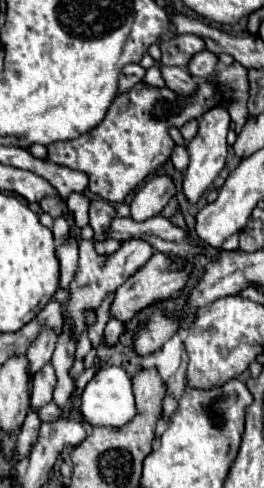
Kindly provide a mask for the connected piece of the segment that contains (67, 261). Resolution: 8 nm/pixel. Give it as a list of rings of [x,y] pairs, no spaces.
[[[73,236],[57,248],[57,258],[61,262],[61,286],[53,298],[65,298],[65,286],[69,286],[77,270],[77,240]]]

